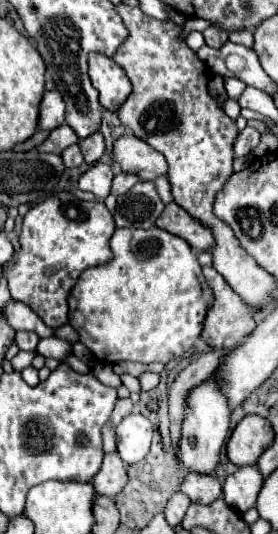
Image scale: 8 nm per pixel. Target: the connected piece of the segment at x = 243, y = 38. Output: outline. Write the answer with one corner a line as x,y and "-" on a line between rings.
248,30
232,32
229,34
229,40
236,44
244,45
246,48
252,48
254,42
253,32

